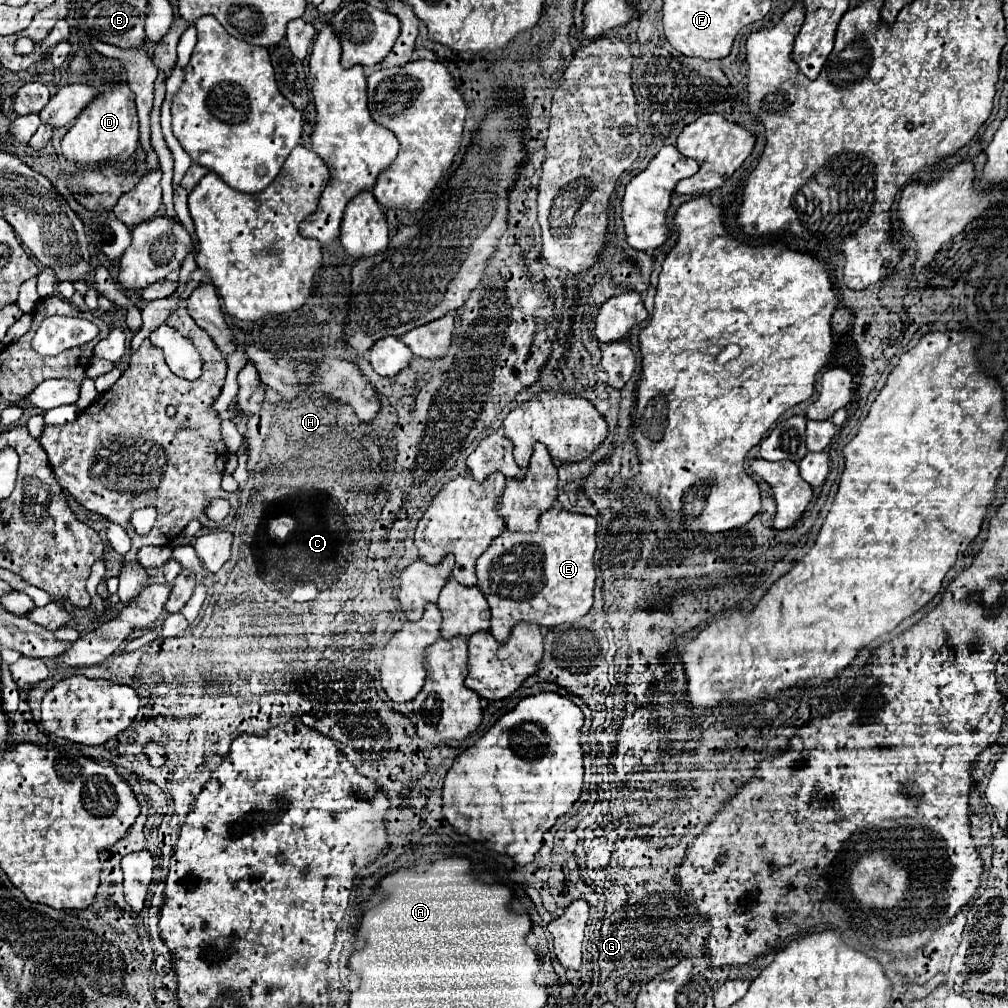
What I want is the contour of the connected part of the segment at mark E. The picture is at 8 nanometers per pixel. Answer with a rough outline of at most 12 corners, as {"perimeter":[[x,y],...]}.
{"perimeter":[[551,508],[477,558],[505,642],[593,604],[593,516]]}

